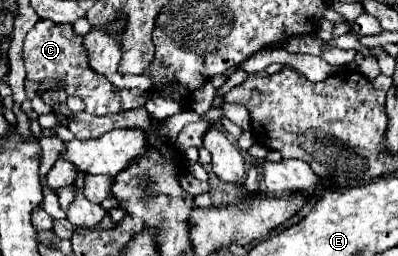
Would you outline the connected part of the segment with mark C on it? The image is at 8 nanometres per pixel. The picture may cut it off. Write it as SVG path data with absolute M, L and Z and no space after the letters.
M40 20L24 38L22 60L26 66L26 80L36 84L44 80L60 80L64 82L64 90L68 96L80 96L86 102L86 112L94 116L116 114L124 110L142 108L146 104L146 92L142 90L116 90L112 84L88 68L86 50L82 46L82 36L72 32L72 24L54 24L52 20Z

